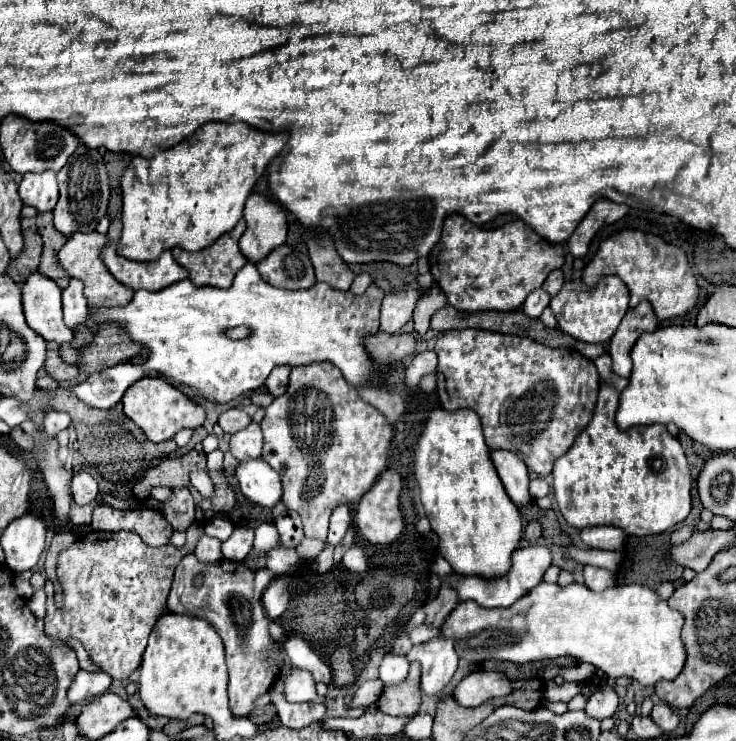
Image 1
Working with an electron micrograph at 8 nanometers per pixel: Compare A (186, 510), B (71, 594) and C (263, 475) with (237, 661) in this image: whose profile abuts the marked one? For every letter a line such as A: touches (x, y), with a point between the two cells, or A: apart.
A: apart
B: touches (172, 579)
C: apart

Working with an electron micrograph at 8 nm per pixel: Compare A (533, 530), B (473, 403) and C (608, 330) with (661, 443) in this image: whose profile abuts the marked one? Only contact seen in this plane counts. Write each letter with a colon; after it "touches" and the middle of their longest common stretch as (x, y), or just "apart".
A: apart
B: touches (579, 433)
C: apart

